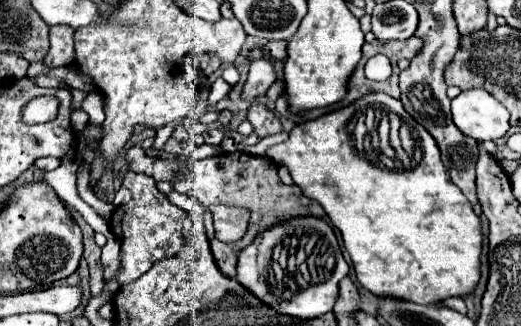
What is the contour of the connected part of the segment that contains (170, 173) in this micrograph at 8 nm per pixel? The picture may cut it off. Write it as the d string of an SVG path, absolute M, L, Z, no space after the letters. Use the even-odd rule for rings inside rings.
M132 146L126 152L126 162L128 162L130 172L144 172L144 174L152 176L154 180L168 180L174 186L176 192L186 194L186 196L202 202L206 208L212 206L212 204L214 206L224 204L224 206L244 206L246 210L250 210L250 222L248 222L248 230L246 230L244 238L240 238L238 242L232 242L232 244L224 244L224 242L216 240L214 226L212 226L212 212L210 210L204 212L204 224L206 224L208 240L210 240L210 246L212 246L212 254L216 258L218 268L226 276L236 274L238 250L246 248L250 242L254 242L254 238L258 234L270 230L276 224L298 218L298 216L324 218L324 210L314 200L306 198L298 186L294 186L294 184L286 186L286 184L280 182L280 178L276 174L278 166L270 158L264 158L264 156L252 156L252 154L246 154L246 152L232 152L232 154L224 152L220 156L182 164L180 160L152 158L140 146ZM184 166L192 166L192 176L180 176L180 170Z

